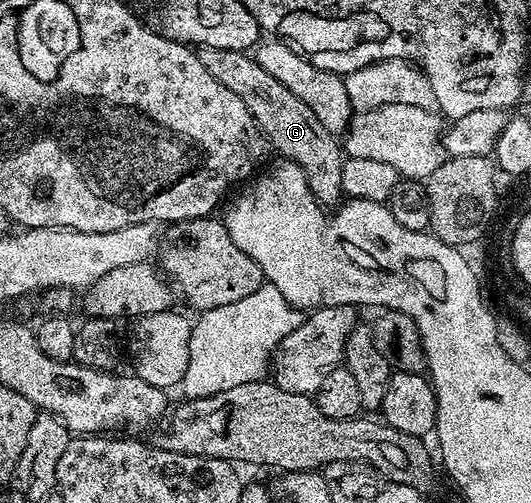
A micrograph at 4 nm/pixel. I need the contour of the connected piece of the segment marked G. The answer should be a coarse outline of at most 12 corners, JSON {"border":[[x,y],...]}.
{"border":[[199,52],[325,208],[345,152],[311,108],[245,52]]}

